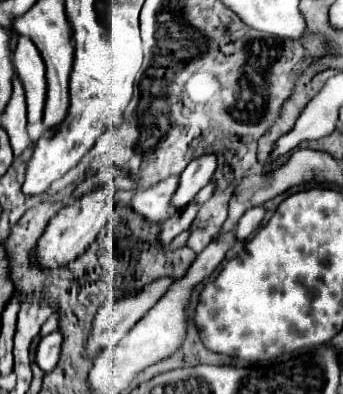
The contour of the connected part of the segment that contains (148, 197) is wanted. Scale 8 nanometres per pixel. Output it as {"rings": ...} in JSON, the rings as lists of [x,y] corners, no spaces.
{"rings":[[[170,176],[162,182],[158,182],[156,186],[150,186],[146,190],[136,190],[134,198],[132,198],[132,208],[138,210],[144,218],[160,222],[170,218],[176,208],[172,206],[172,196],[176,192],[180,178],[178,176]]]}

